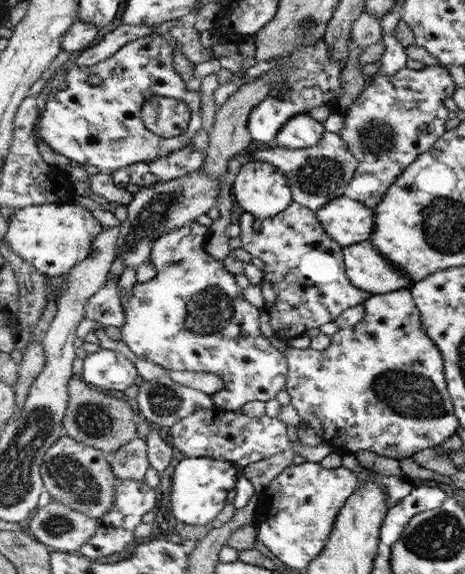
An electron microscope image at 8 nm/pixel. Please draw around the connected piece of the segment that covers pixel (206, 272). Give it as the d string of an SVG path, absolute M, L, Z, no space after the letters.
M193 220L191 223L185 225L181 229L173 230L161 236L152 249L151 259L153 265L155 265L157 270L157 276L147 283L136 283L132 287L133 291L129 295L129 299L124 308L124 323L121 328L122 330L122 341L135 353L139 359L145 359L145 361L152 361L161 365L163 369L167 371L201 371L203 373L211 373L221 378L223 381L223 387L212 393L213 403L215 407L222 408L223 410L241 410L241 407L249 401L269 401L270 399L275 399L275 395L279 393L282 389L287 387L288 379L288 360L284 356L284 352L281 352L275 348L268 338L265 338L259 330L259 307L254 306L245 297L241 297L241 289L237 287L233 275L229 271L223 269L223 263L221 263L220 258L215 258L212 256L211 252L207 249L208 237L211 235L211 229L207 228Z

